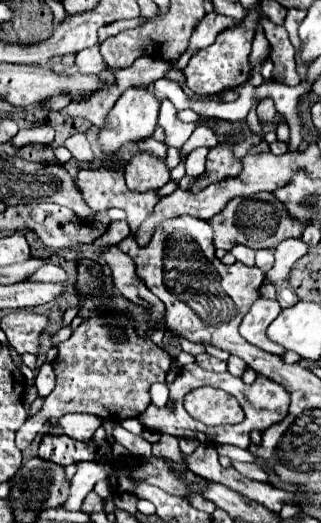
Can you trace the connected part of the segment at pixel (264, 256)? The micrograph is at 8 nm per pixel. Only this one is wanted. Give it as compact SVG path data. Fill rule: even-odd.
M258 250L256 252L256 268L260 268L262 272L268 272L274 264L274 254L270 250Z

